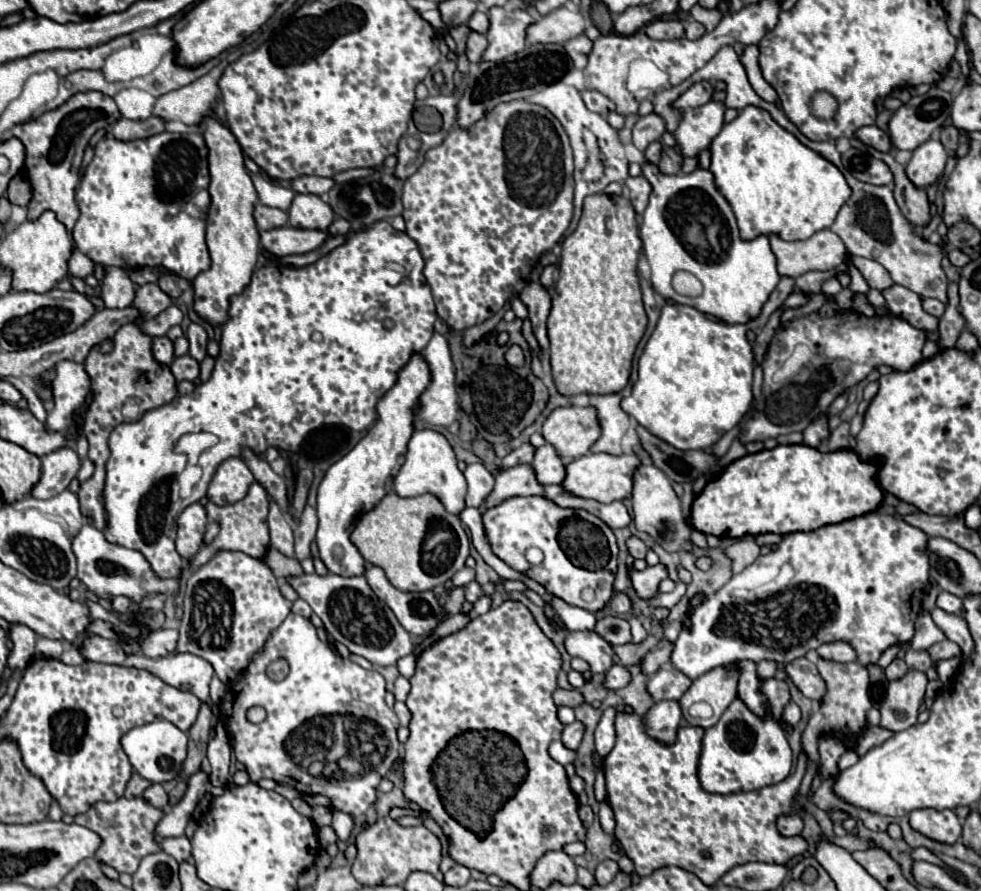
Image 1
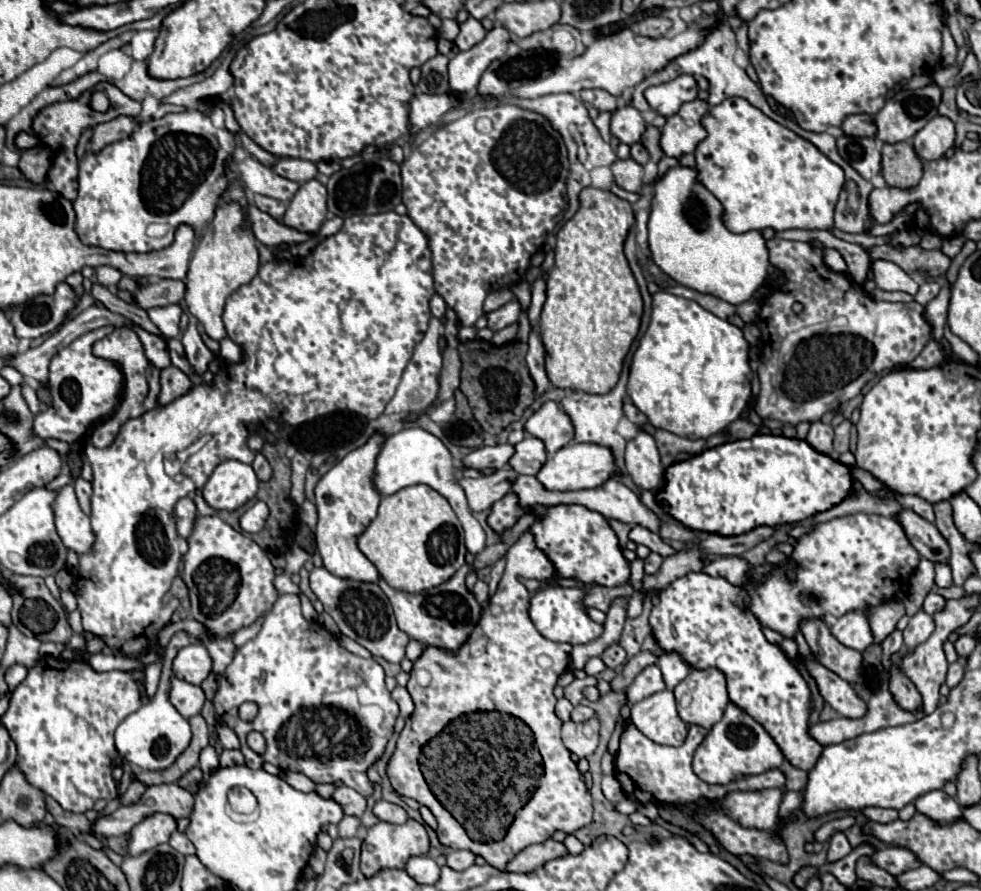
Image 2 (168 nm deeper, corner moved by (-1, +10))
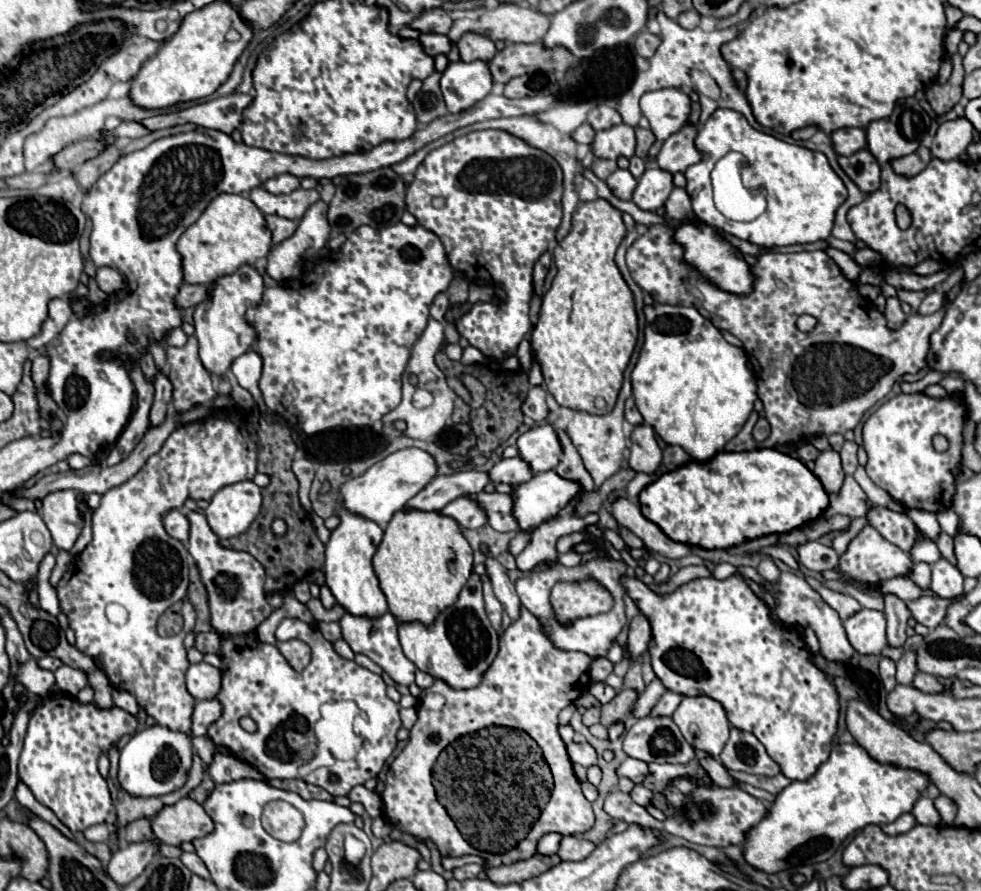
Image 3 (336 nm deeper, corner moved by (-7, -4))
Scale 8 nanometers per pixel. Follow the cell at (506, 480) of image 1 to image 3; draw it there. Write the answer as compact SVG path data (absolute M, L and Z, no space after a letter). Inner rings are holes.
M460 497L452 503L448 503L444 509L442 509L444 515L452 517L458 521L458 525L466 527L466 529L478 529L482 525L488 523L488 515L486 511L482 509L482 505L470 497Z

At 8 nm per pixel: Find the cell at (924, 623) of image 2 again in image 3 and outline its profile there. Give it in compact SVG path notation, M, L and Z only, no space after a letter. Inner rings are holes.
M908 649L908 651L904 651L904 655L902 655L902 659L898 661L898 665L896 665L896 681L900 683L900 685L910 685L912 683L912 679L914 679L914 675L918 673L918 667L916 667L916 651L912 651L912 649Z

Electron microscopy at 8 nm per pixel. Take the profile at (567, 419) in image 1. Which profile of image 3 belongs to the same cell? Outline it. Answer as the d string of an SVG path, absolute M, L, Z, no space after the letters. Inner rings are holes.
M550 423L526 431L518 437L516 445L534 473L556 469L556 463L560 463L562 443L556 435L556 429Z

